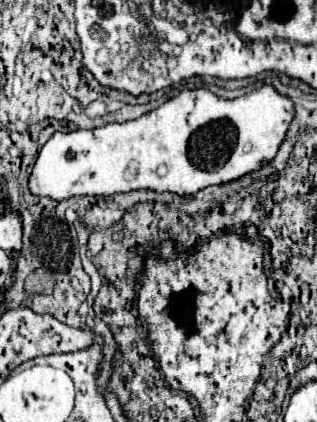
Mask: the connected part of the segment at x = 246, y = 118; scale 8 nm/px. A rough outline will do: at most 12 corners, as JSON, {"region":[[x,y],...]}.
{"region":[[273,86],[55,132],[35,196],[195,194],[271,162]]}

